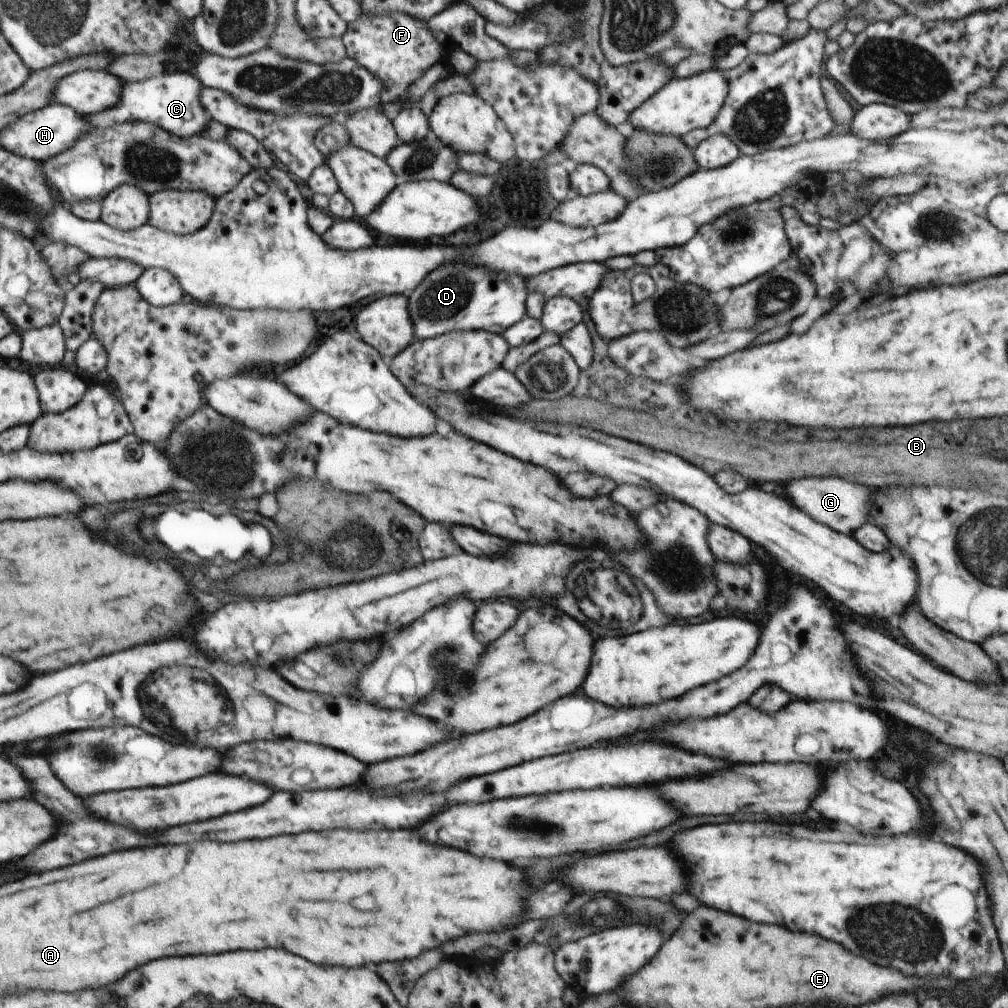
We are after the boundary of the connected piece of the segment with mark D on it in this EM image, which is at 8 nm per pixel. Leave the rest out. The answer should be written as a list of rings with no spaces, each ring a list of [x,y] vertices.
[[[444,264],[436,272],[428,274],[426,280],[410,294],[410,316],[414,324],[416,339],[430,339],[455,331],[487,331],[503,335],[509,327],[517,324],[527,316],[525,303],[527,300],[526,279],[508,272],[494,272],[490,268],[462,268],[458,264]]]

